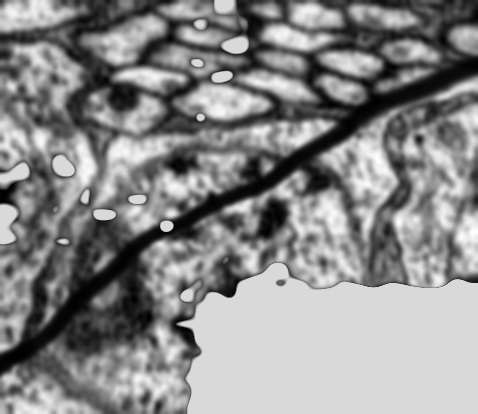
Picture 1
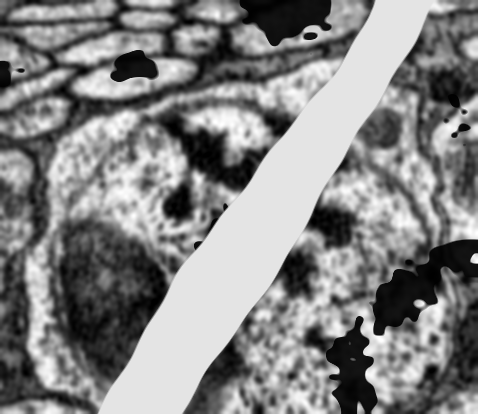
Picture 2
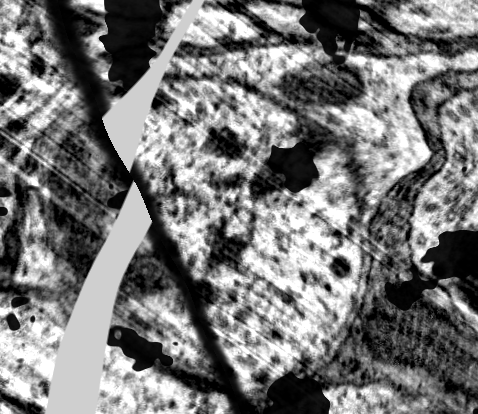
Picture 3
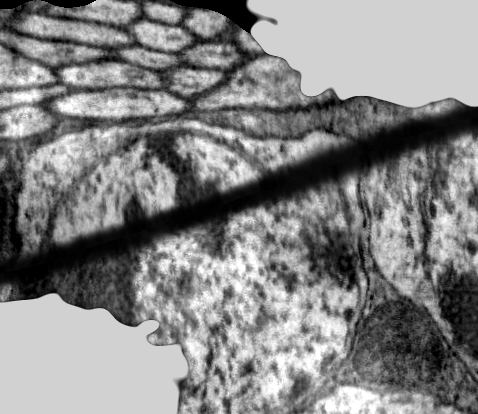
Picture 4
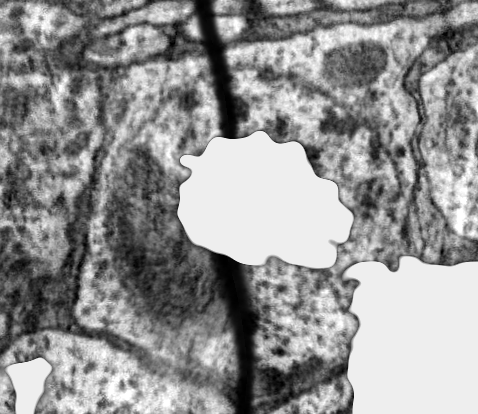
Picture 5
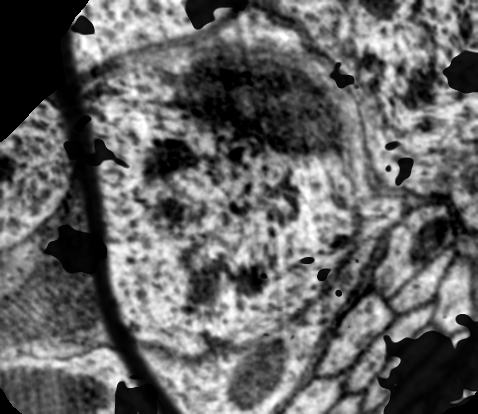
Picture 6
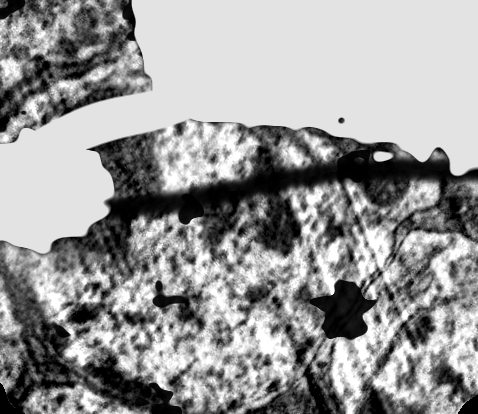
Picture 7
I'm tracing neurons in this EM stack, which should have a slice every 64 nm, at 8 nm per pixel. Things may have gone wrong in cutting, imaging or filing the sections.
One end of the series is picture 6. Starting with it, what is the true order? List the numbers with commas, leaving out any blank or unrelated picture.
6, 3, 1, 5, 7, 2, 4

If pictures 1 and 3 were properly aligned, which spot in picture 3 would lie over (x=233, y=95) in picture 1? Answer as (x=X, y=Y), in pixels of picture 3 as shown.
(x=208, y=18)

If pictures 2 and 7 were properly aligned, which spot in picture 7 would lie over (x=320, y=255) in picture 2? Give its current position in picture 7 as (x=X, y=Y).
(x=250, y=228)

